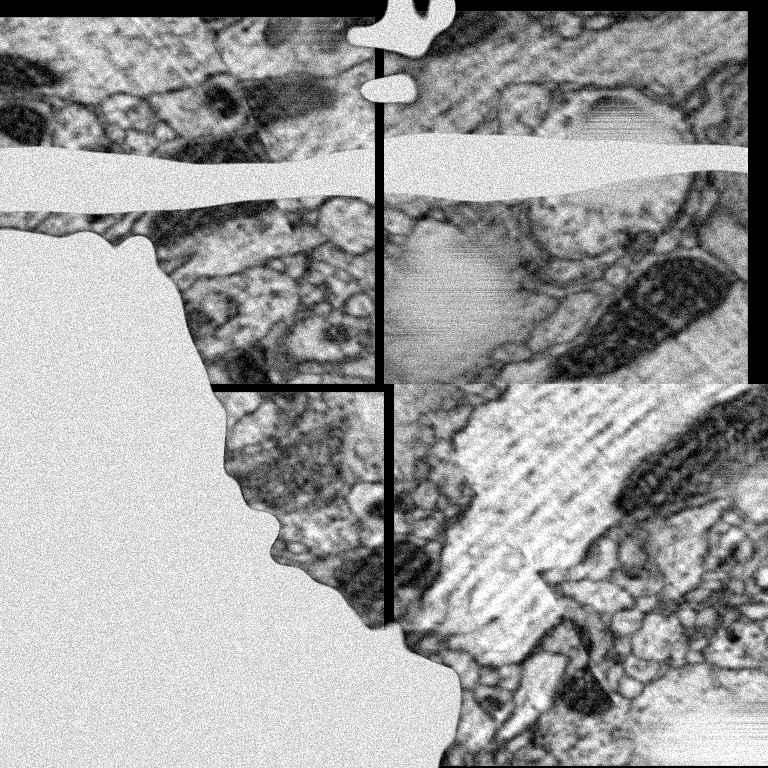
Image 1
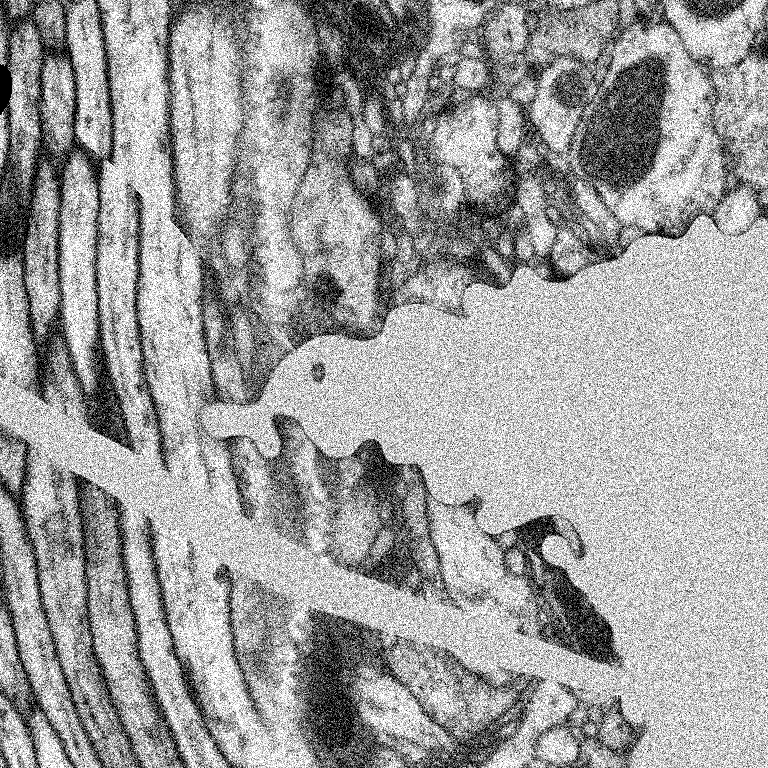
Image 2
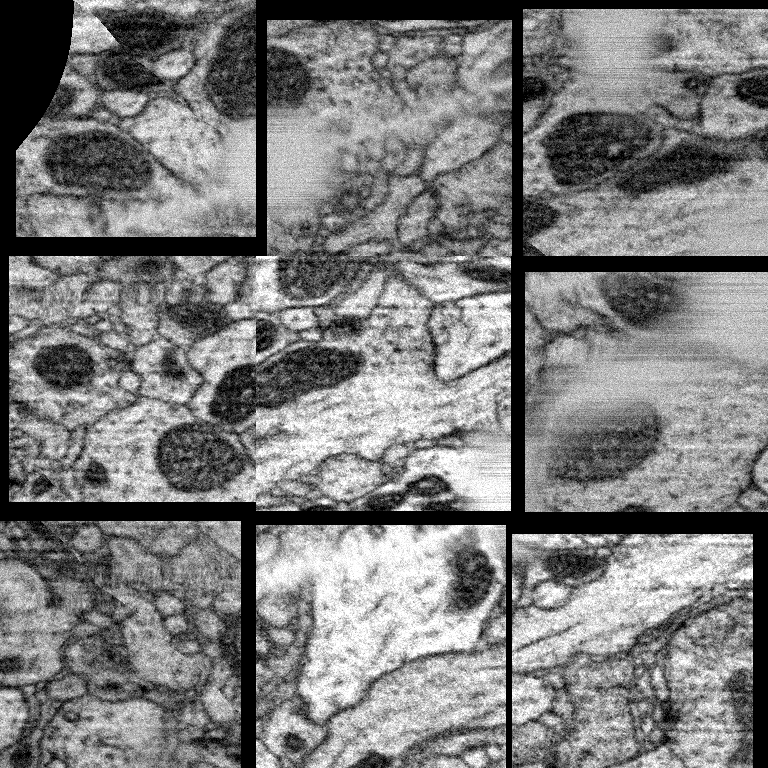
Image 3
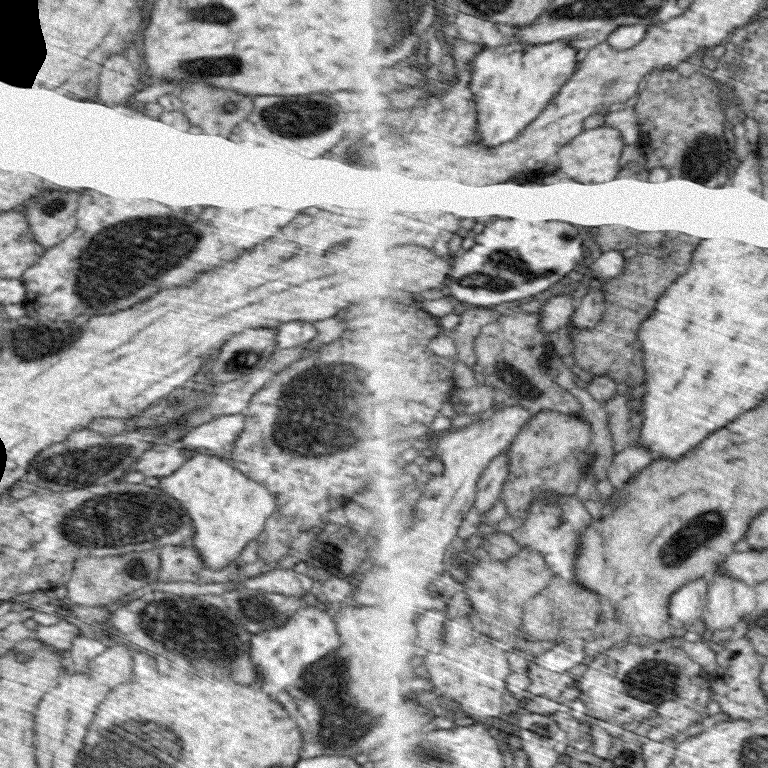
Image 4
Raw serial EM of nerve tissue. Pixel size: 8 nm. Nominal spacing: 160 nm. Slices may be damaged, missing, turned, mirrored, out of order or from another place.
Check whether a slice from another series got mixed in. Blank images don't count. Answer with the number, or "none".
2

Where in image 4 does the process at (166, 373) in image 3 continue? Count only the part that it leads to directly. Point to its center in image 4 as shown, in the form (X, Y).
(736, 688)

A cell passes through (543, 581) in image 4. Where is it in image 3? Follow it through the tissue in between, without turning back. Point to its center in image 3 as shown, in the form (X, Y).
(165, 534)

